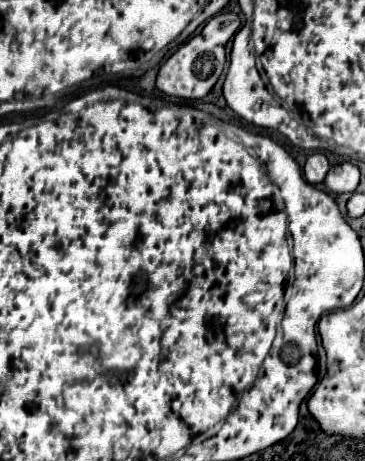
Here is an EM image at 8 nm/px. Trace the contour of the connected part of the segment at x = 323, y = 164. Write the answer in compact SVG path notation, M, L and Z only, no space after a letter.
M316 152L316 154L308 156L308 160L306 160L306 164L304 164L304 178L306 178L310 184L320 184L320 182L324 180L328 168L330 168L328 158L326 158L324 154Z

